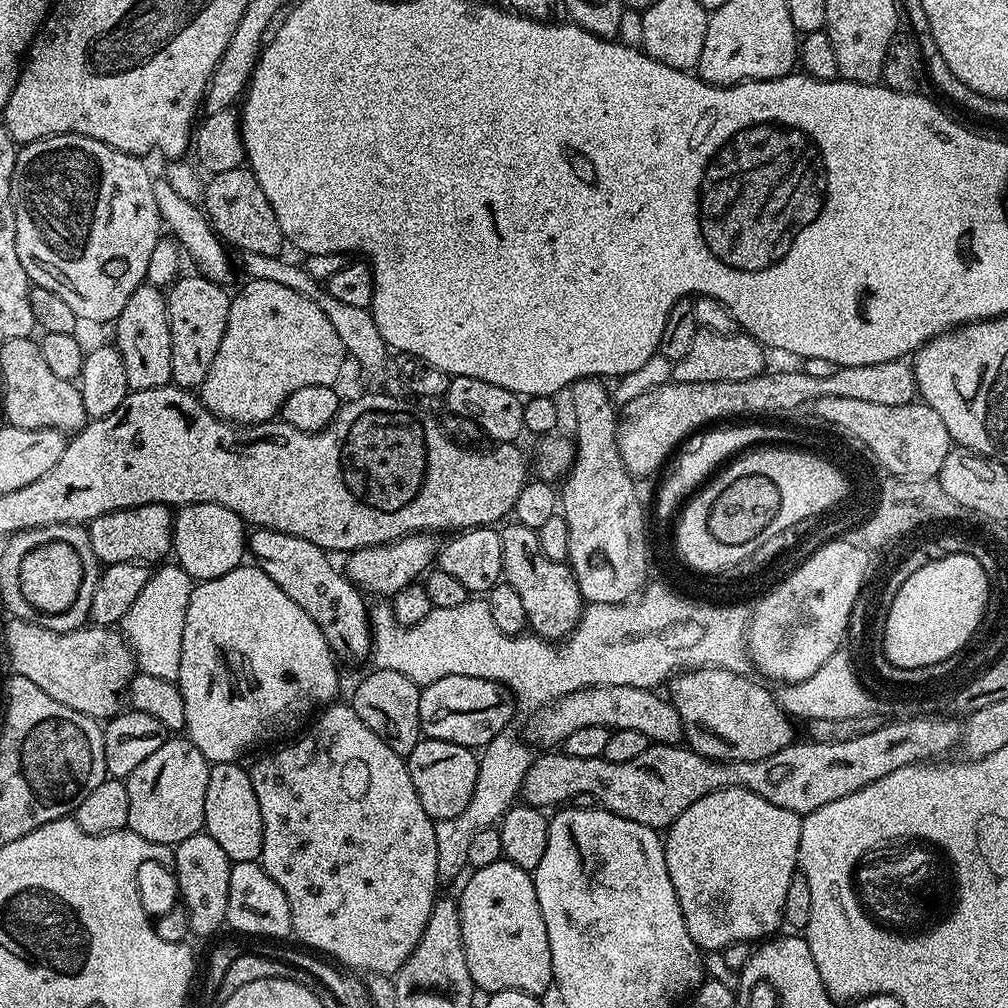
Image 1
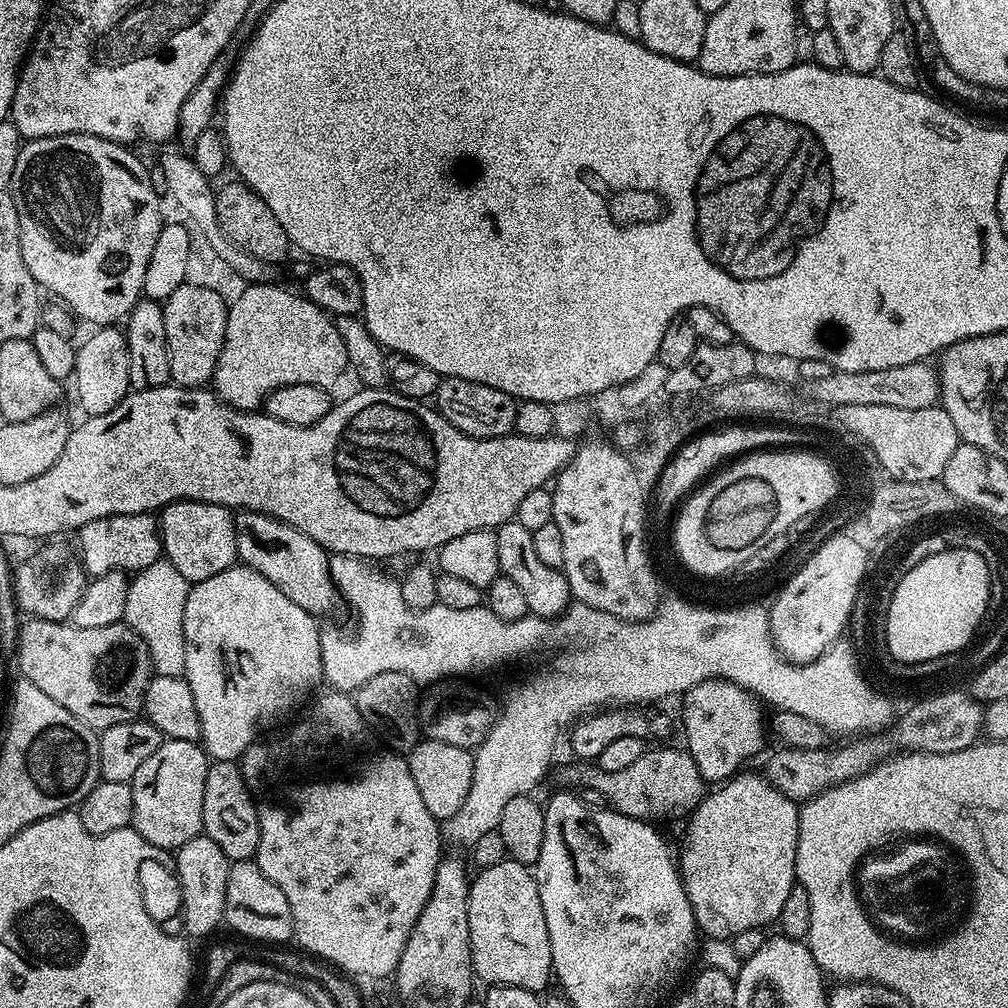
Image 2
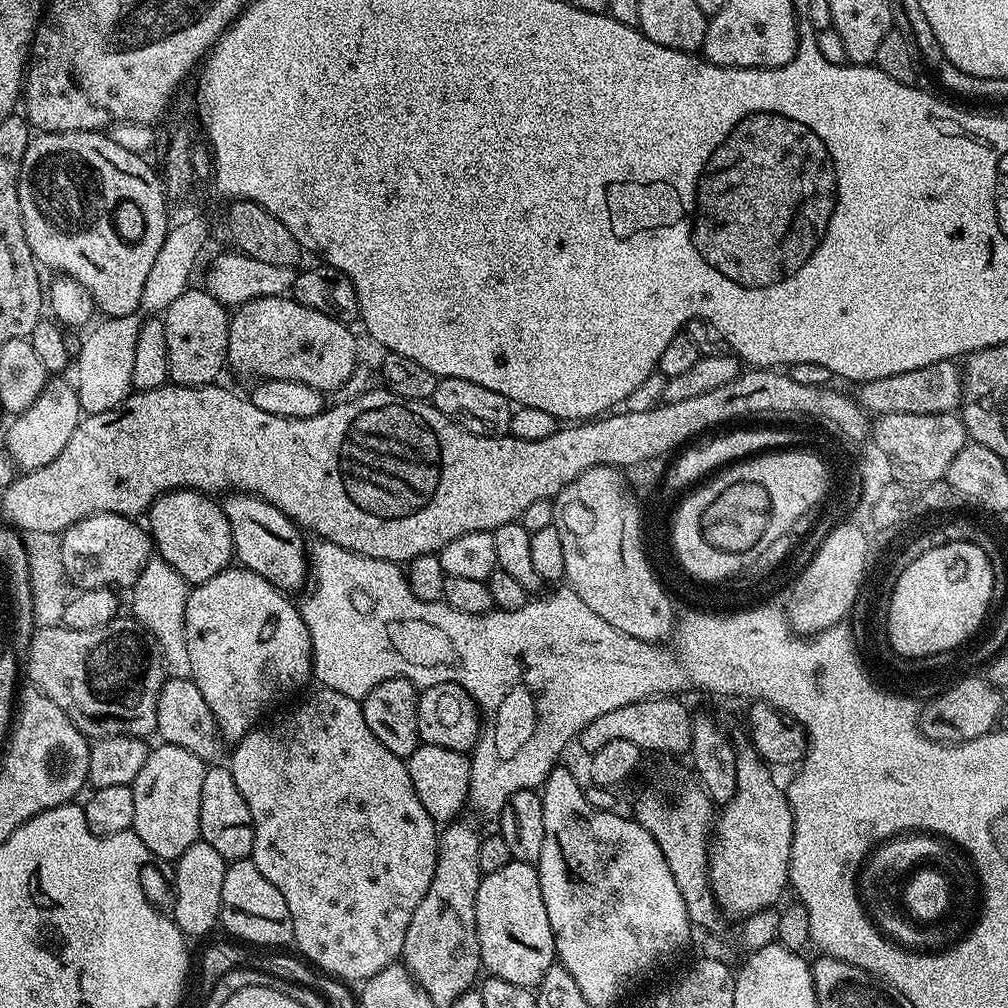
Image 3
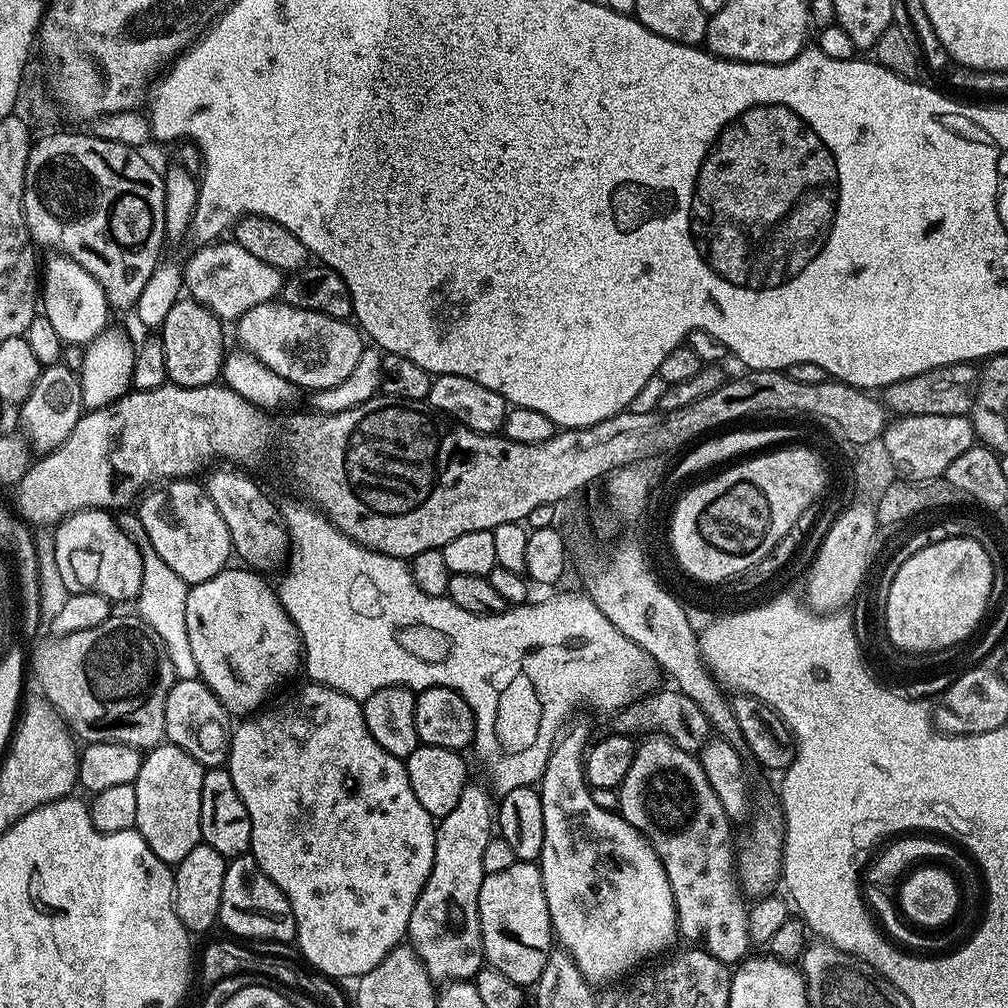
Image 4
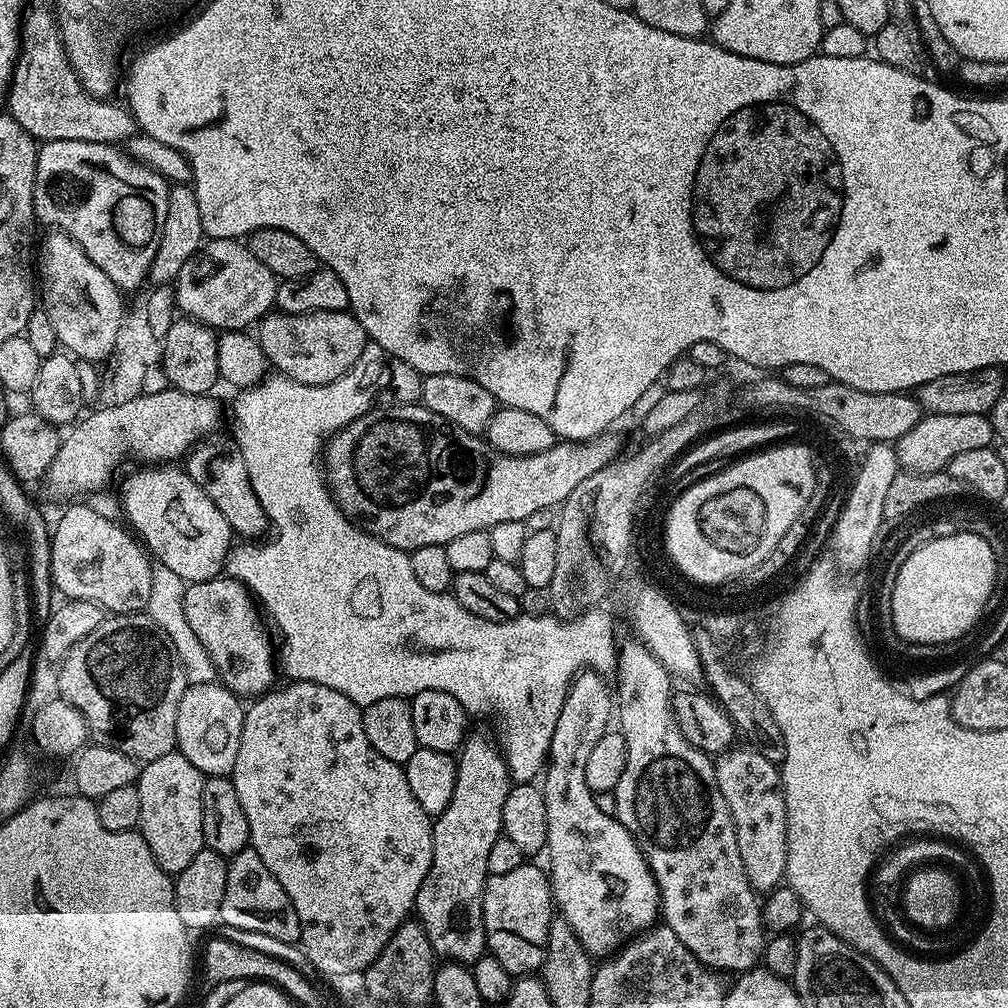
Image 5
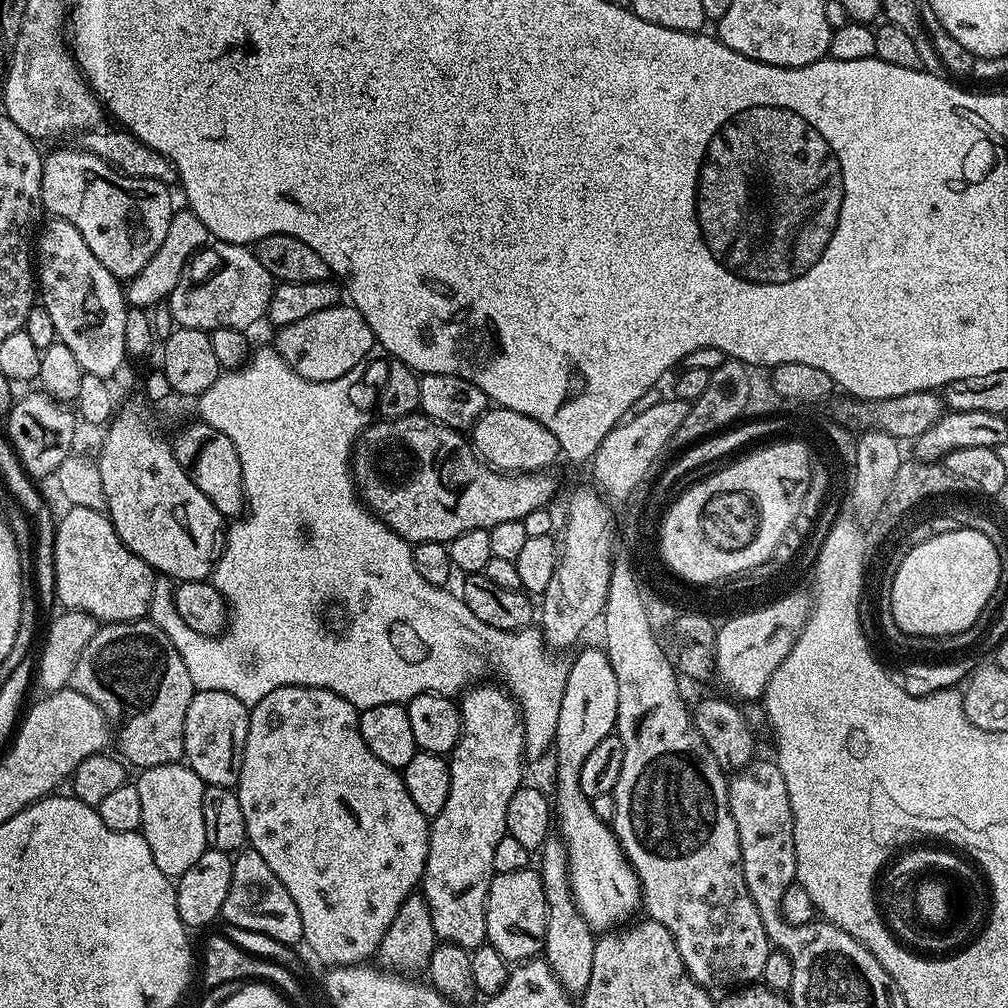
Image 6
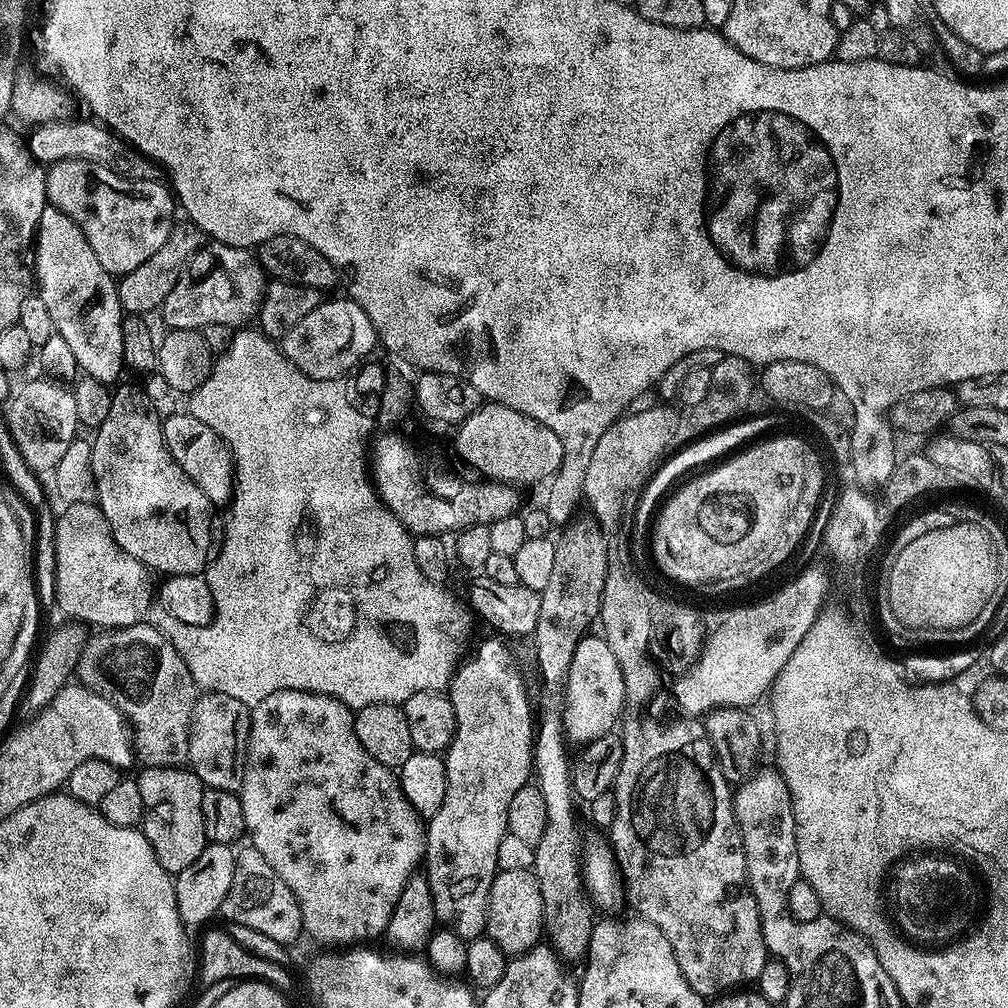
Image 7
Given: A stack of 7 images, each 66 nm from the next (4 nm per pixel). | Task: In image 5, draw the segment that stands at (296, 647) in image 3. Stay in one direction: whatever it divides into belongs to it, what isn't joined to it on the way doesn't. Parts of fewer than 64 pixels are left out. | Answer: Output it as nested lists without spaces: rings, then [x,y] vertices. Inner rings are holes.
[[[217,578],[188,584],[185,589],[182,603],[186,622],[190,630],[198,634],[198,642],[202,642],[206,654],[210,654],[224,687],[241,698],[256,698],[269,691],[273,687],[272,679],[276,672],[278,676],[274,640],[272,644],[261,609],[254,603],[248,587],[239,580]]]

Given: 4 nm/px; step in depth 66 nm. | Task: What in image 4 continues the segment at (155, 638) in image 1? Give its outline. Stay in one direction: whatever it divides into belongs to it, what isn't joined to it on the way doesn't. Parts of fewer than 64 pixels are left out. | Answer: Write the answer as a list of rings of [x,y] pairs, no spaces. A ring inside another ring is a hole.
[[[117,511],[115,518],[117,526],[140,547],[140,553],[142,554],[142,586],[138,597],[138,605],[140,604],[138,615],[140,619],[150,626],[154,626],[154,630],[158,630],[158,634],[162,638],[162,642],[166,642],[170,662],[174,662],[177,677],[181,680],[197,679],[200,670],[198,662],[194,660],[194,654],[190,652],[190,646],[188,645],[186,614],[184,613],[184,595],[188,592],[189,585],[185,584],[182,578],[178,578],[178,574],[170,572],[166,562],[162,562],[162,558],[156,556],[150,538],[135,511]]]

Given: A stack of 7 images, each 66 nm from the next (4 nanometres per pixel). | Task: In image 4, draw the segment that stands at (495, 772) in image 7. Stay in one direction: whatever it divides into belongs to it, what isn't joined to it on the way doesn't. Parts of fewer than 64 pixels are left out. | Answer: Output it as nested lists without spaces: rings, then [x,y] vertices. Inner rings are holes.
[[[470,782],[462,790],[458,806],[454,806],[454,810],[450,810],[450,814],[446,814],[439,821],[434,846],[434,866],[430,870],[430,878],[426,878],[422,894],[418,894],[414,914],[410,914],[407,939],[419,953],[420,960],[436,982],[471,981],[486,964],[482,946],[482,926],[478,914],[478,890],[482,890],[482,882],[486,875],[482,866],[482,853],[486,850],[486,842],[490,842],[494,835],[494,796],[489,792],[479,788],[476,782]]]

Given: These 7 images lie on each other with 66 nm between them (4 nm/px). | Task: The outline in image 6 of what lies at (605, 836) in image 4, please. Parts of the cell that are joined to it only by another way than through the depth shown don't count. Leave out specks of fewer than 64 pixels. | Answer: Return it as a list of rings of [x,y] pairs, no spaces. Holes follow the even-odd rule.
[[[597,646],[597,648],[588,648],[573,658],[572,665],[568,668],[568,676],[566,672],[563,681],[562,706],[558,710],[558,722],[554,737],[554,752],[556,748],[554,810],[558,819],[558,836],[564,841],[568,851],[568,877],[574,902],[578,906],[582,918],[586,918],[589,927],[597,933],[603,934],[631,921],[633,919],[631,916],[635,914],[636,908],[638,912],[642,904],[640,883],[636,872],[630,866],[628,859],[624,857],[624,852],[616,841],[616,833],[609,825],[602,822],[602,818],[598,818],[598,814],[594,814],[591,799],[586,794],[582,794],[582,786],[580,785],[582,762],[586,762],[590,750],[594,750],[594,746],[598,746],[598,742],[602,742],[602,738],[611,736],[617,731],[616,719],[620,713],[618,710],[618,678],[614,676],[614,666],[610,664],[607,651],[603,647]]]

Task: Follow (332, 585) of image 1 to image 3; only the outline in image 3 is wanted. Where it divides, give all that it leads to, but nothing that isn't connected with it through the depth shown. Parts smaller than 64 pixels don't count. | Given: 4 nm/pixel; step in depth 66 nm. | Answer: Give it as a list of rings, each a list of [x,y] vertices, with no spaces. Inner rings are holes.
[[[239,490],[229,491],[228,494],[229,496],[222,500],[222,507],[230,522],[235,559],[254,574],[266,578],[275,588],[292,594],[296,583],[303,576],[305,579],[306,569],[310,564],[306,544],[304,548],[304,540],[300,537],[301,529],[285,512],[278,510],[261,496]]]

